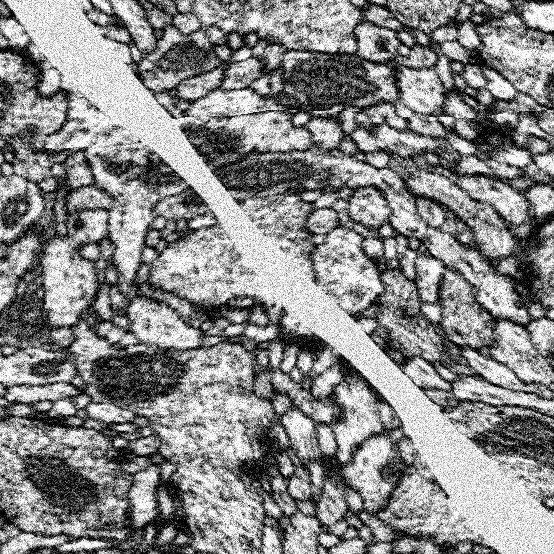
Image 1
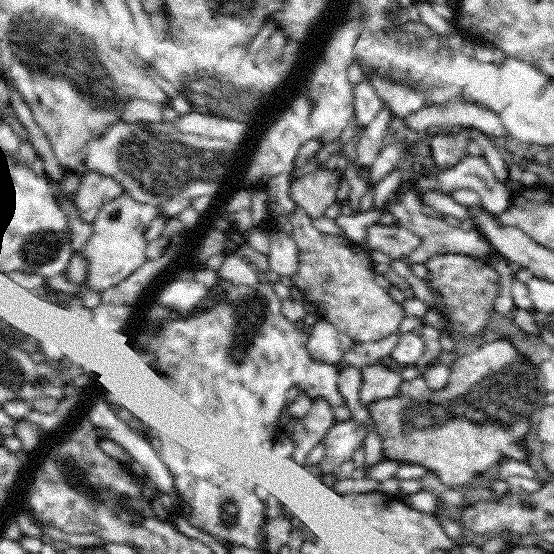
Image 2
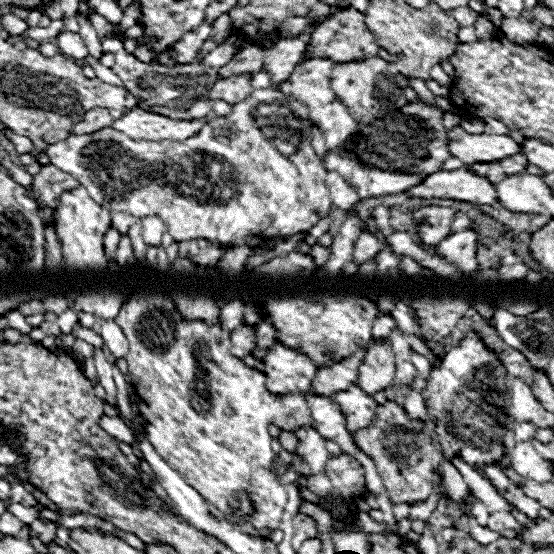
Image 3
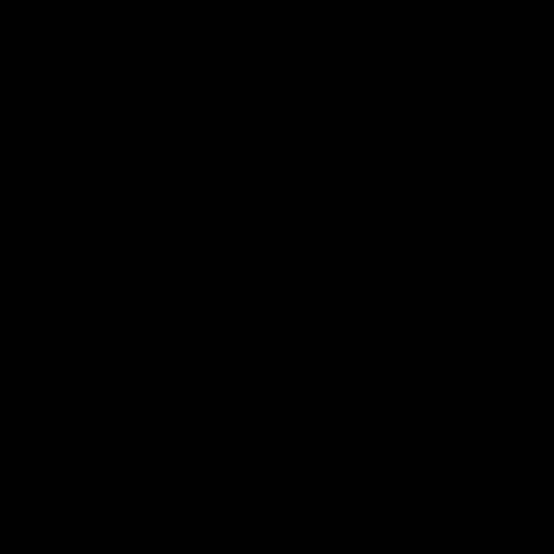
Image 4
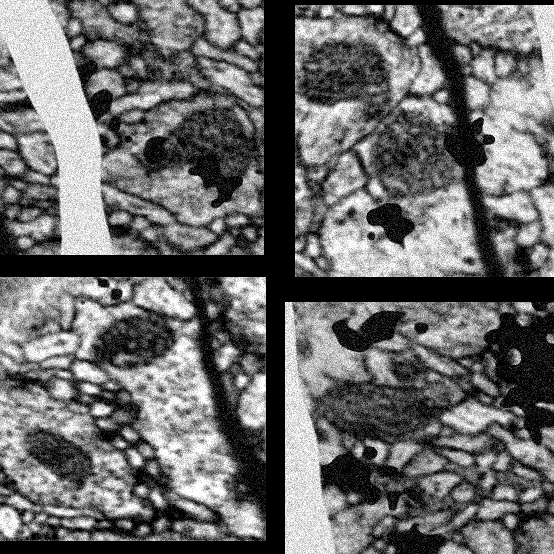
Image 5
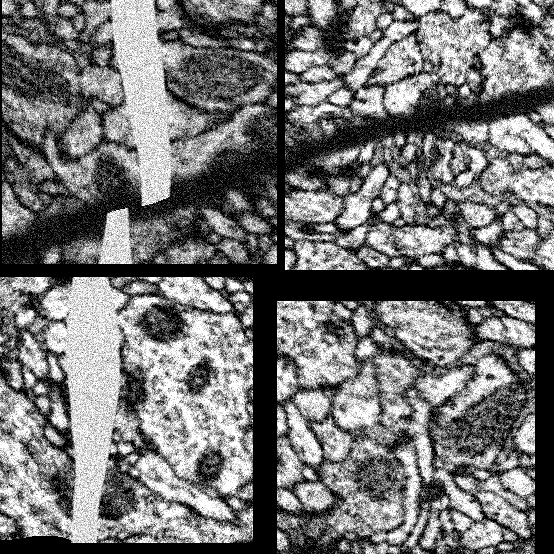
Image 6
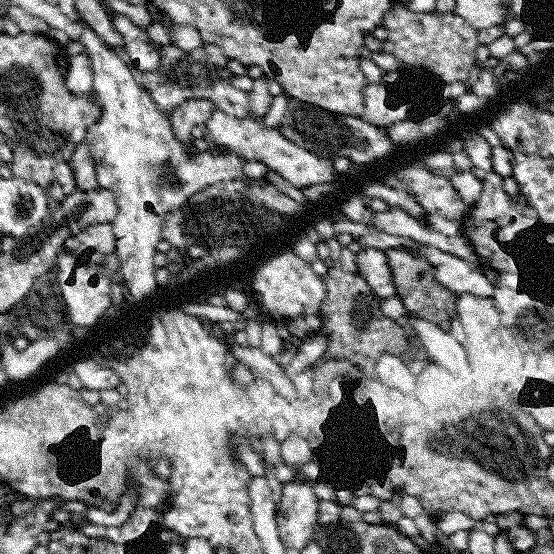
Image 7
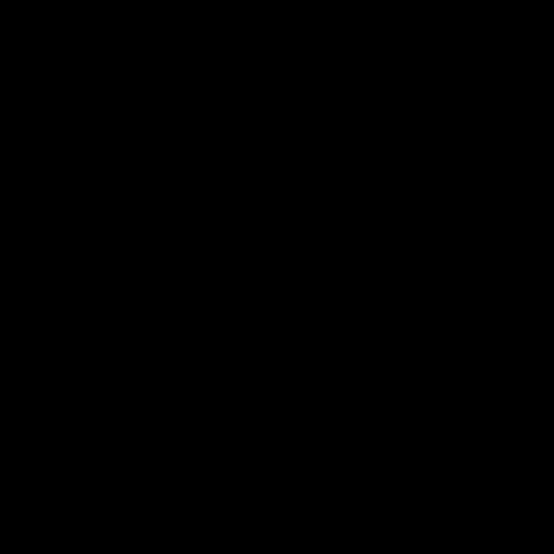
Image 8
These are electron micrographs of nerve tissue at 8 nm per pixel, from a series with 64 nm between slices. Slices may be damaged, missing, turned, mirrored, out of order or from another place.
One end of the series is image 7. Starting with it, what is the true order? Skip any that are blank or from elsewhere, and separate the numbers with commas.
7, 1, 5, 2, 3, 6

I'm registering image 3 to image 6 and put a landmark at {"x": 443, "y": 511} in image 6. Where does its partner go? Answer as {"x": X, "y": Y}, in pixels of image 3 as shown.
{"x": 462, "y": 492}

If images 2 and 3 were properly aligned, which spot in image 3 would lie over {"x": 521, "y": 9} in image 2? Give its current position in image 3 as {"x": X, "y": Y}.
{"x": 525, "y": 83}

